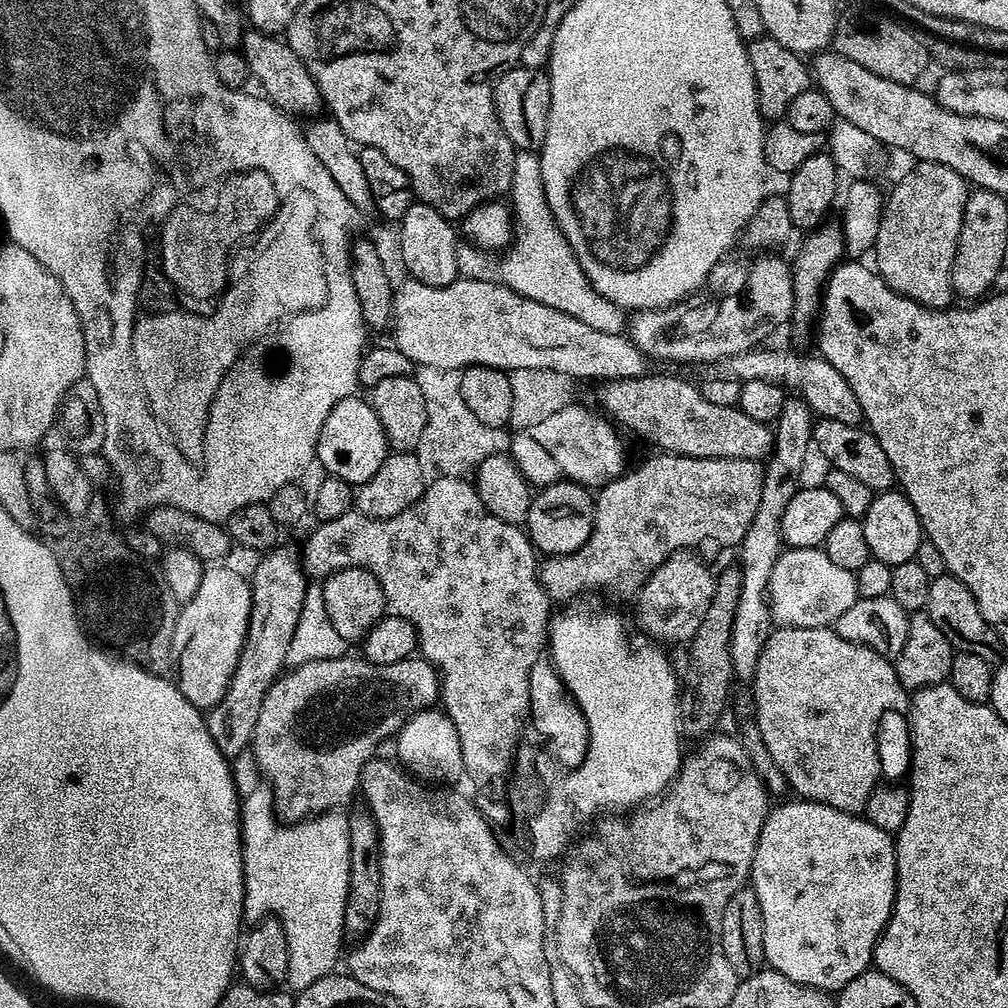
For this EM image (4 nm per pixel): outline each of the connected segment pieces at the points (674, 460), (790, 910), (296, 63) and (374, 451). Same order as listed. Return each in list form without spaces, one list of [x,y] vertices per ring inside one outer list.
[[[656,455],[660,456],[650,457],[633,472],[627,471],[595,493],[594,530],[577,552],[550,556],[540,564],[540,585],[548,592],[549,600],[572,600],[587,592],[613,592],[616,596],[628,596],[632,592],[633,595],[639,593],[655,568],[675,552],[699,549],[708,554],[711,548],[735,549],[744,539],[762,498],[764,464],[761,461]]]
[[[792,798],[789,804],[780,804],[769,811],[766,822],[762,826],[762,834],[758,838],[758,846],[752,863],[750,887],[756,891],[758,906],[762,906],[762,942],[764,943],[764,959],[767,967],[773,972],[781,972],[790,982],[804,984],[807,988],[822,988],[829,994],[839,993],[854,978],[869,971],[876,954],[876,943],[884,932],[884,927],[892,917],[892,908],[896,904],[896,841],[893,833],[878,830],[863,815],[843,812],[834,806],[819,804],[813,800]]]
[[[248,30],[245,31],[242,41],[243,52],[249,70],[260,79],[260,84],[264,87],[263,95],[276,107],[296,118],[301,118],[300,116],[312,118],[320,112],[318,111],[320,106],[322,108],[320,87],[310,74],[310,70],[306,70],[306,62],[302,62],[298,54],[294,54],[287,39],[270,32]]]
[[[356,394],[348,396],[334,408],[323,427],[318,449],[319,467],[324,467],[329,477],[353,486],[370,482],[382,470],[390,454],[388,435],[378,414],[367,399],[359,400],[358,397]]]

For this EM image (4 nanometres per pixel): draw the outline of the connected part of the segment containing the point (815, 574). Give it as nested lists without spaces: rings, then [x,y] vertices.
[[[823,547],[818,548],[788,548],[781,551],[778,562],[774,566],[774,574],[770,576],[770,586],[768,587],[768,606],[772,610],[773,621],[777,625],[787,626],[790,628],[827,628],[835,625],[838,618],[842,618],[845,610],[850,610],[850,606],[854,606],[854,602],[858,599],[856,594],[856,573],[845,570],[842,566],[837,566],[835,562],[830,562],[830,558],[825,554]]]

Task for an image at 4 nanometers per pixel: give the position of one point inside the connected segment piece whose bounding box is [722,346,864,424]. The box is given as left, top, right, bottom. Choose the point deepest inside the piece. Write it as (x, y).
(830, 397)

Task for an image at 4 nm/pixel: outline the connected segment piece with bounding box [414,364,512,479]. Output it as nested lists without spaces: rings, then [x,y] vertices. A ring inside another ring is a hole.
[[[419,365],[414,372],[416,381],[426,394],[428,412],[428,431],[424,432],[418,454],[421,460],[437,471],[440,476],[458,477],[463,479],[480,468],[486,458],[501,455],[511,449],[511,433],[502,428],[494,428],[483,425],[482,422],[471,413],[462,396],[461,378],[453,369],[436,366]]]

